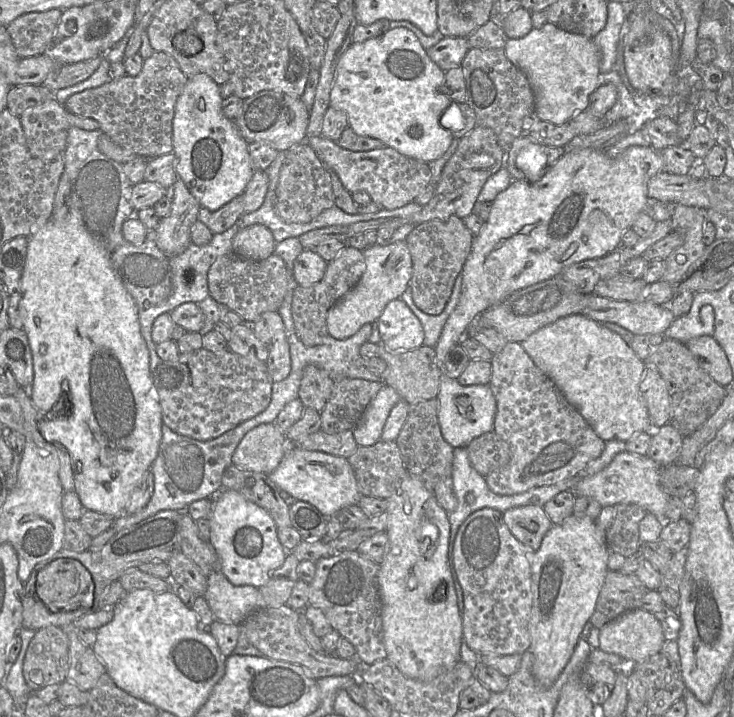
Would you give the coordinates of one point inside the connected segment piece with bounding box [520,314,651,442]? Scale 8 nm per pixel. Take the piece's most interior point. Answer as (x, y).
(598, 373)

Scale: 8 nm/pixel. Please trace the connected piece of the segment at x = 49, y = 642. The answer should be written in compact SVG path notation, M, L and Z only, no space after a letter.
M48 626L35 631L23 662L24 679L31 689L37 691L45 686L61 684L69 670L69 639L61 627Z

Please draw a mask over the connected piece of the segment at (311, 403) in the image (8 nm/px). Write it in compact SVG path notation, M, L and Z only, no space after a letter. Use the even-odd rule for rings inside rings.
M308 365L303 371L299 399L304 407L321 413L331 396L333 385L334 381L327 371L315 365Z

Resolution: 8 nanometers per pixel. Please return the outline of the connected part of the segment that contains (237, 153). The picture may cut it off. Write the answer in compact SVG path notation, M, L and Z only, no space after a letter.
M199 73L190 79L184 86L181 94L179 95L176 106L175 115L173 119L173 151L177 157L176 173L180 179L183 180L189 191L200 203L200 207L205 207L211 211L216 211L230 202L232 199L244 193L247 184L252 179L254 174L254 167L249 154L249 143L242 137L238 127L233 120L228 119L222 111L223 98L220 94L220 86L216 84L207 74Z

